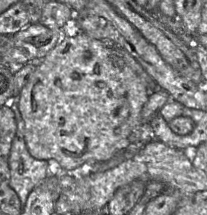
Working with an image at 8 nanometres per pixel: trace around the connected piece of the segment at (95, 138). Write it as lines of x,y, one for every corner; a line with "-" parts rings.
69,31
42,60
37,61
33,76
17,96
17,105
25,123
25,141
28,151
32,157
38,160
56,160
57,166
52,168
52,175
59,175
62,172
72,174
81,173
83,169
112,159
126,149
132,133
143,125
141,112
143,106
149,99
151,91
127,64
119,67
113,63
114,50
106,46
101,40
93,39
83,32

